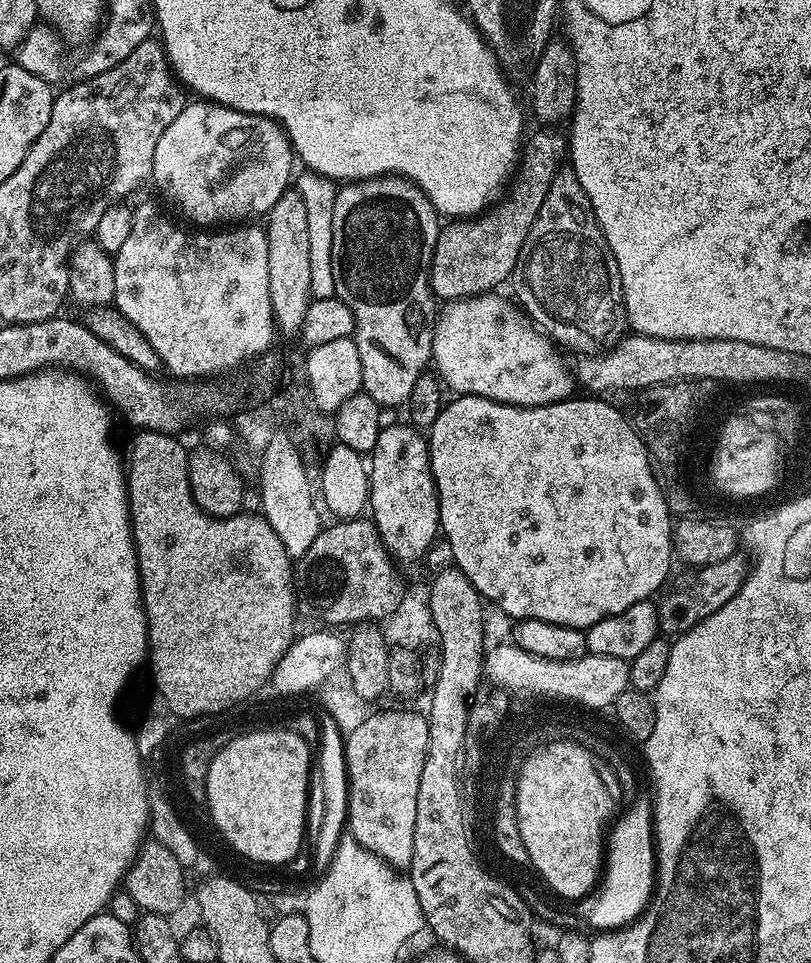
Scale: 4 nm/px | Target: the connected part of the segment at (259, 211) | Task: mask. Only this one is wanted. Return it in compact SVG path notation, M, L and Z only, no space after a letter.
M185 103L182 114L178 114L178 118L166 126L162 138L158 138L151 183L156 183L161 194L173 200L180 207L181 214L193 220L196 226L228 226L233 222L252 222L267 217L294 180L294 153L288 135L275 120L266 116L238 115L232 108L224 108L221 104L195 103Z

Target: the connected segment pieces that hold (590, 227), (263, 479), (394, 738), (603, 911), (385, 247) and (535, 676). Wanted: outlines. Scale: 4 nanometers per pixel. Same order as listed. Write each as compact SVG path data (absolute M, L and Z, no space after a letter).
M561 167L554 174L546 200L521 248L516 268L510 277L511 284L516 291L515 299L519 307L527 313L532 323L543 329L557 345L565 344L573 348L576 354L607 349L625 335L624 291L622 278L618 274L618 262L602 234L590 206L590 198L586 198L586 190L582 190L582 182L578 182L571 167Z
M281 428L273 433L265 439L263 445L258 484L260 510L268 525L286 546L288 555L299 558L309 549L310 543L314 542L322 527L314 484L308 478L302 458L287 429Z
M388 708L385 712L373 711L362 722L362 726L355 727L354 732L346 737L344 741L345 764L348 771L348 812L347 812L347 831L356 839L362 847L370 851L379 860L384 861L393 870L411 869L412 859L414 858L414 818L418 818L418 782L422 782L422 766L426 758L426 746L428 745L428 717L418 713L416 710L404 708Z
M637 795L611 825L606 838L604 873L606 886L600 896L578 906L578 914L596 924L596 932L627 927L648 907L655 893L656 851L654 804L651 797Z
M400 176L348 182L334 198L332 265L335 296L350 306L356 318L354 339L358 358L362 358L363 391L385 409L395 404L407 405L414 382L426 372L432 360L432 329L438 319L438 300L433 295L429 276L441 227L441 217L424 191Z
M517 647L495 648L488 656L491 676L500 684L527 693L546 694L573 698L573 705L588 702L588 708L610 707L613 696L623 688L624 678L628 675L629 661L622 658L606 658L585 654L577 660L551 660L534 654L525 655Z

